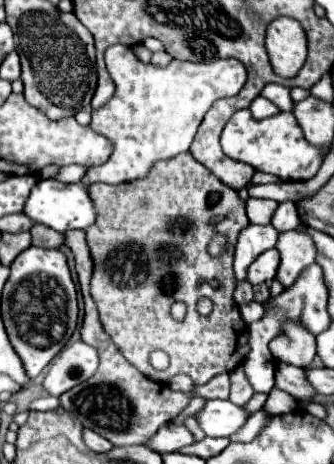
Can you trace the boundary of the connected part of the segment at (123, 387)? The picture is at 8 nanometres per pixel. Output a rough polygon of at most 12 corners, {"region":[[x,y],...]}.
{"region":[[84,231],[74,253],[84,321],[100,357],[60,405],[112,445],[142,443],[184,409],[184,393],[144,377],[102,333]]}

